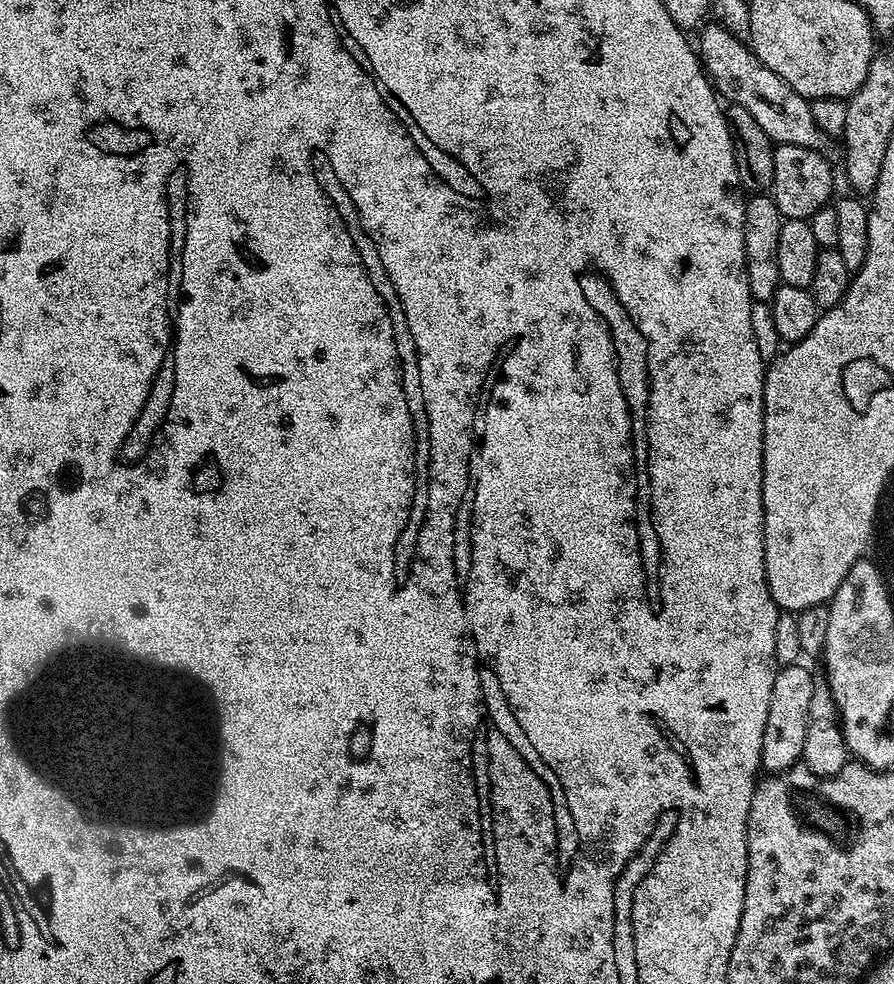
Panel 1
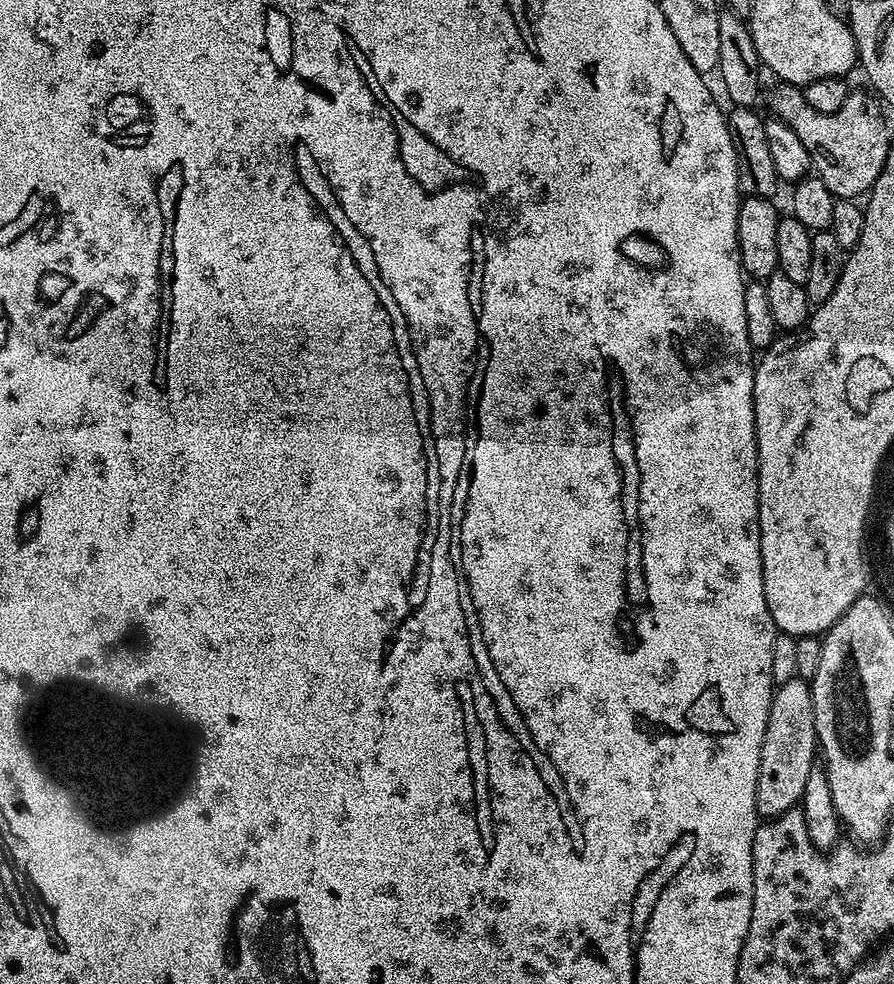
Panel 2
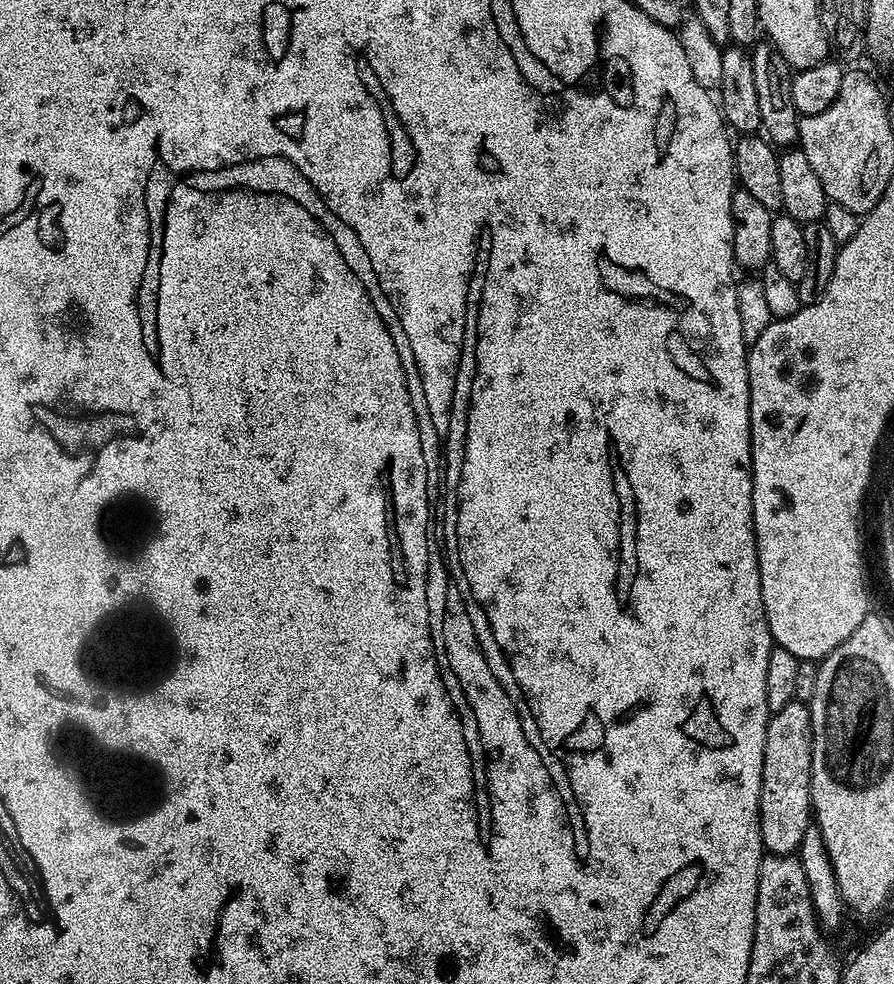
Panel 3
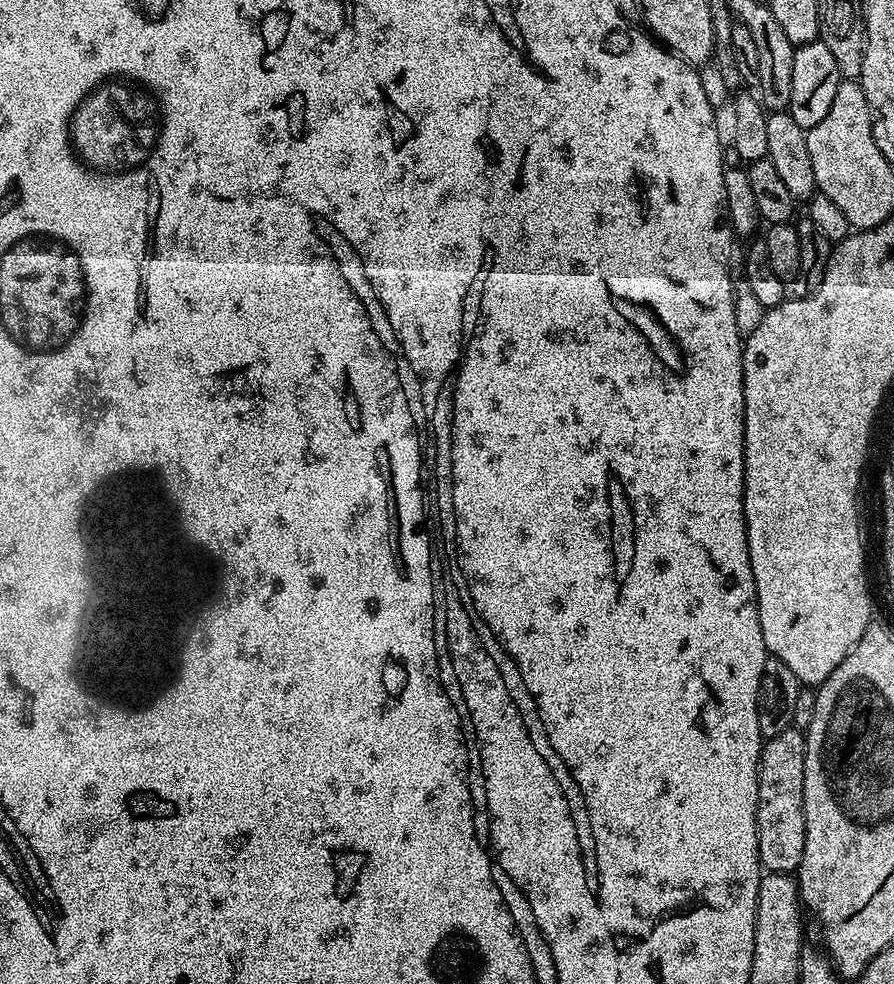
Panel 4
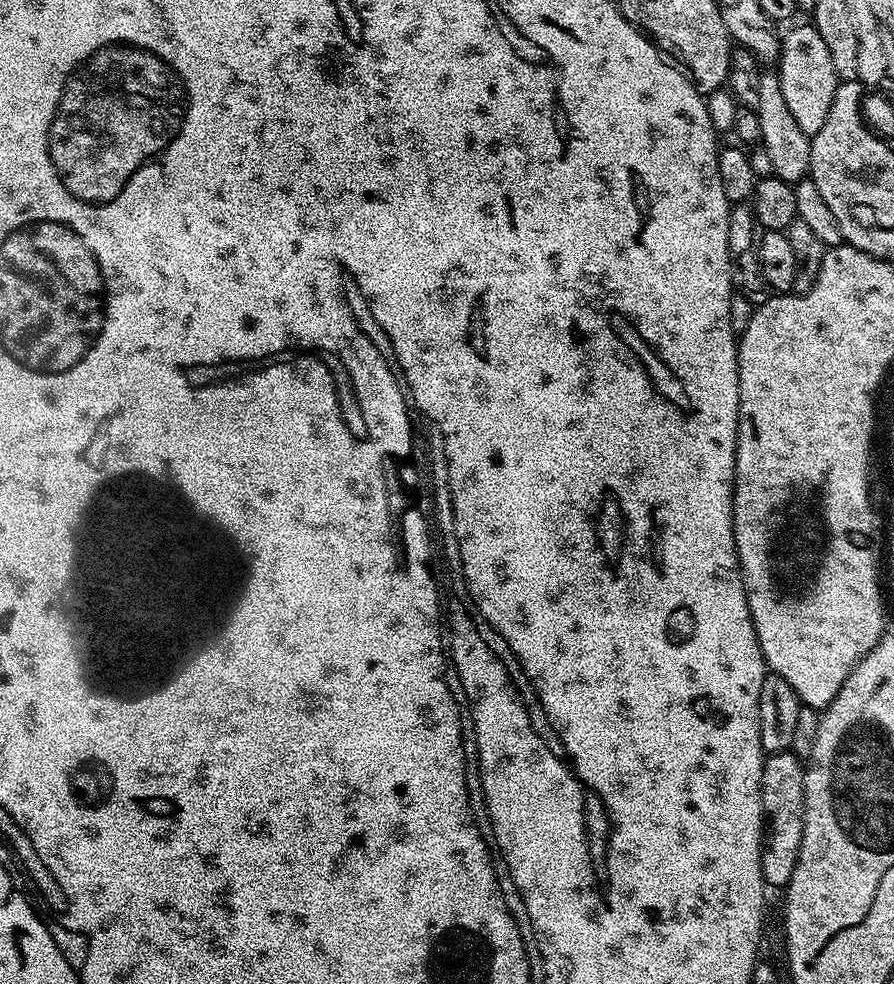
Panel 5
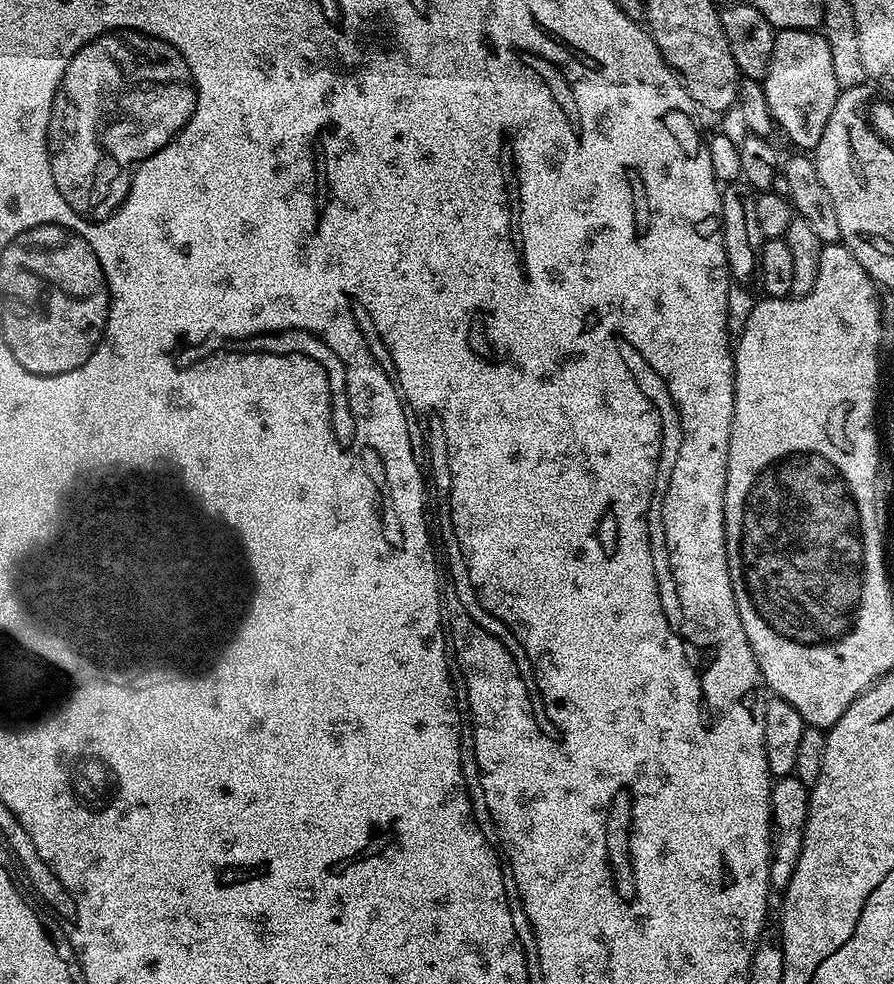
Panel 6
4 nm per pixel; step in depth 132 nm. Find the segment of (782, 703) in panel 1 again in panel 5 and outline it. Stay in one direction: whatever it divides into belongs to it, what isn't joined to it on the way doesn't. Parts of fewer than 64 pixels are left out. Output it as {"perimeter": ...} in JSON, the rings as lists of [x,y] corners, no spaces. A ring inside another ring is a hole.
{"perimeter":[[[773,752],[765,755],[762,770],[762,806],[766,821],[766,835],[762,841],[760,865],[765,885],[783,889],[794,874],[796,859],[804,833],[804,769],[805,761],[795,752]]]}

